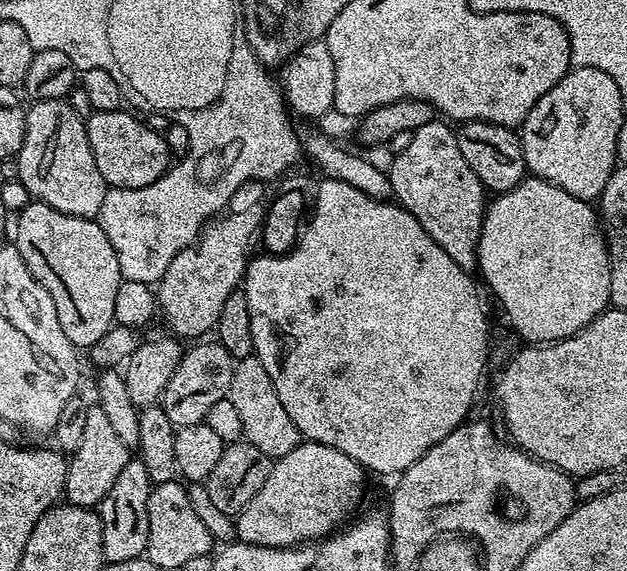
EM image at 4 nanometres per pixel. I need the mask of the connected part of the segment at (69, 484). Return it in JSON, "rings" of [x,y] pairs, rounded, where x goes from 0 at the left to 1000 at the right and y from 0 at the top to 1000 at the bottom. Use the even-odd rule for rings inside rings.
{"rings":[[[155,708],[145,709],[128,785],[121,785],[121,792],[108,802],[104,877],[113,886],[161,888],[166,869],[179,862],[179,848],[185,848],[198,813],[209,806],[209,788],[188,769],[172,729],[166,729],[166,722]]]}

